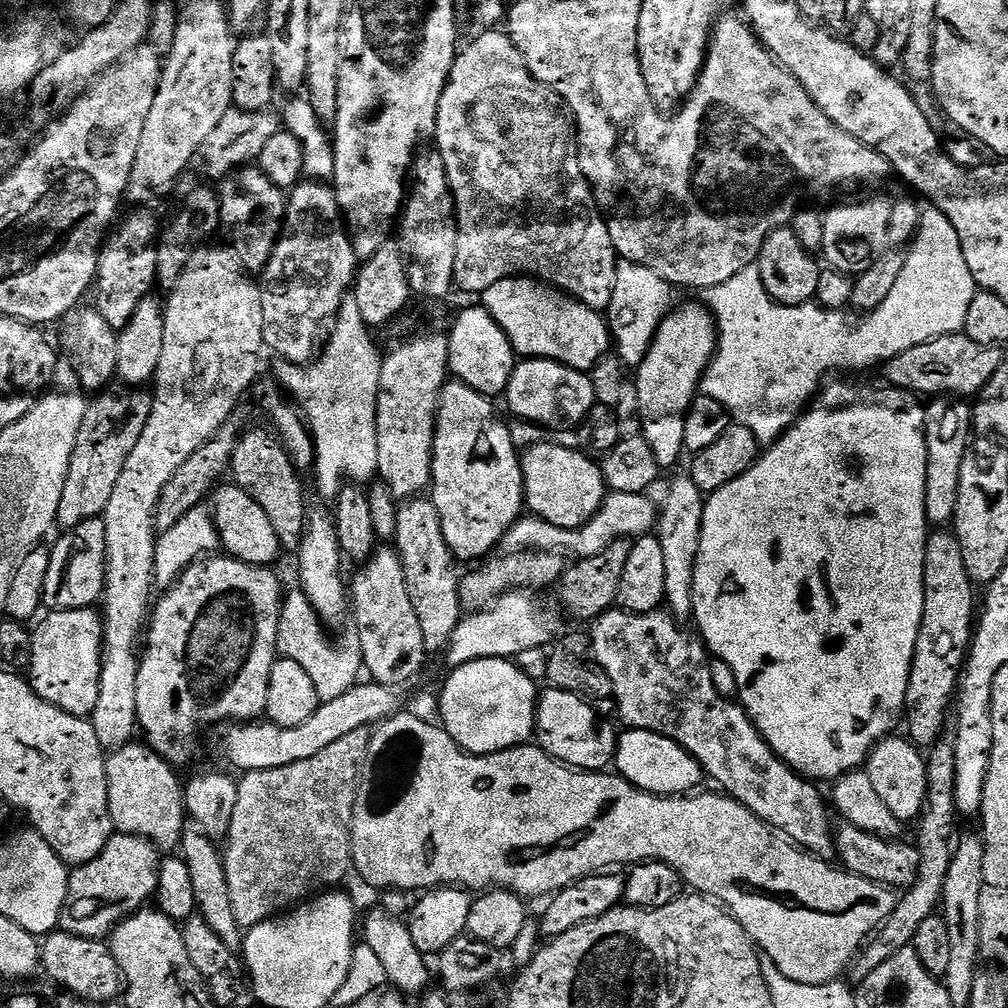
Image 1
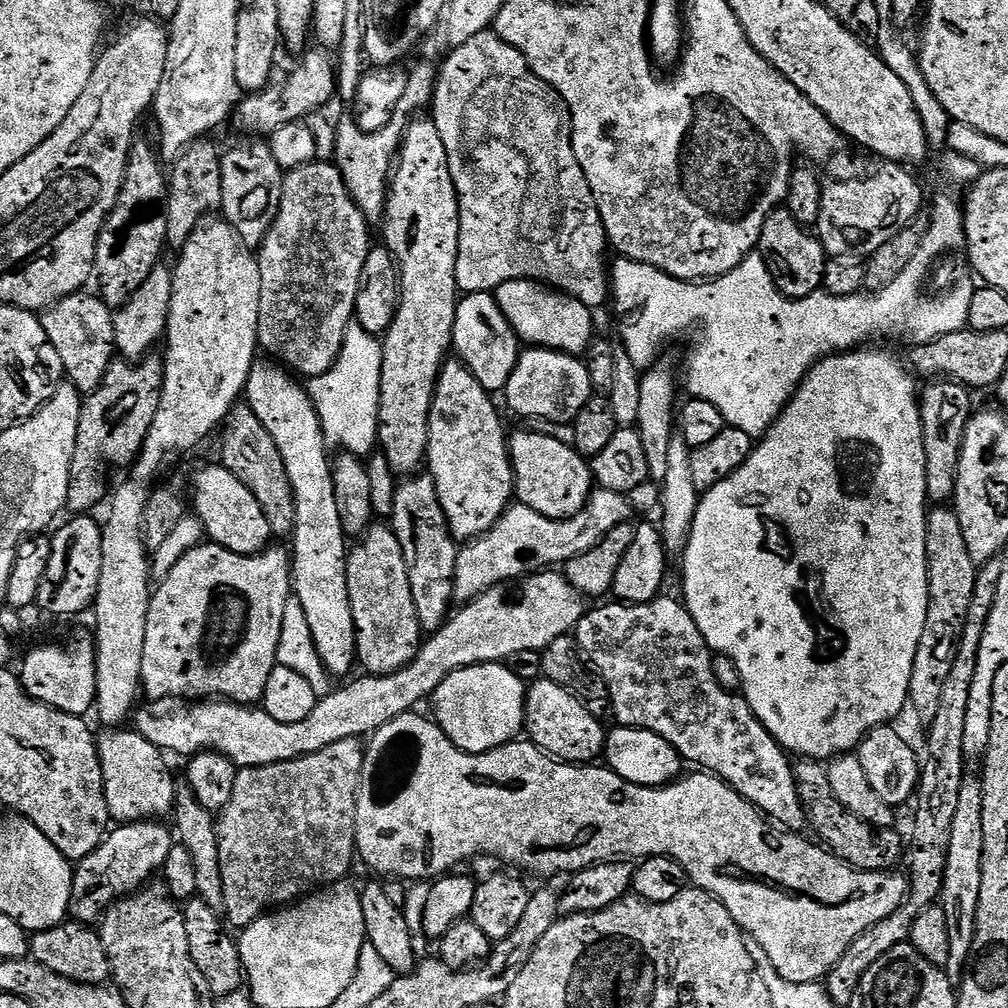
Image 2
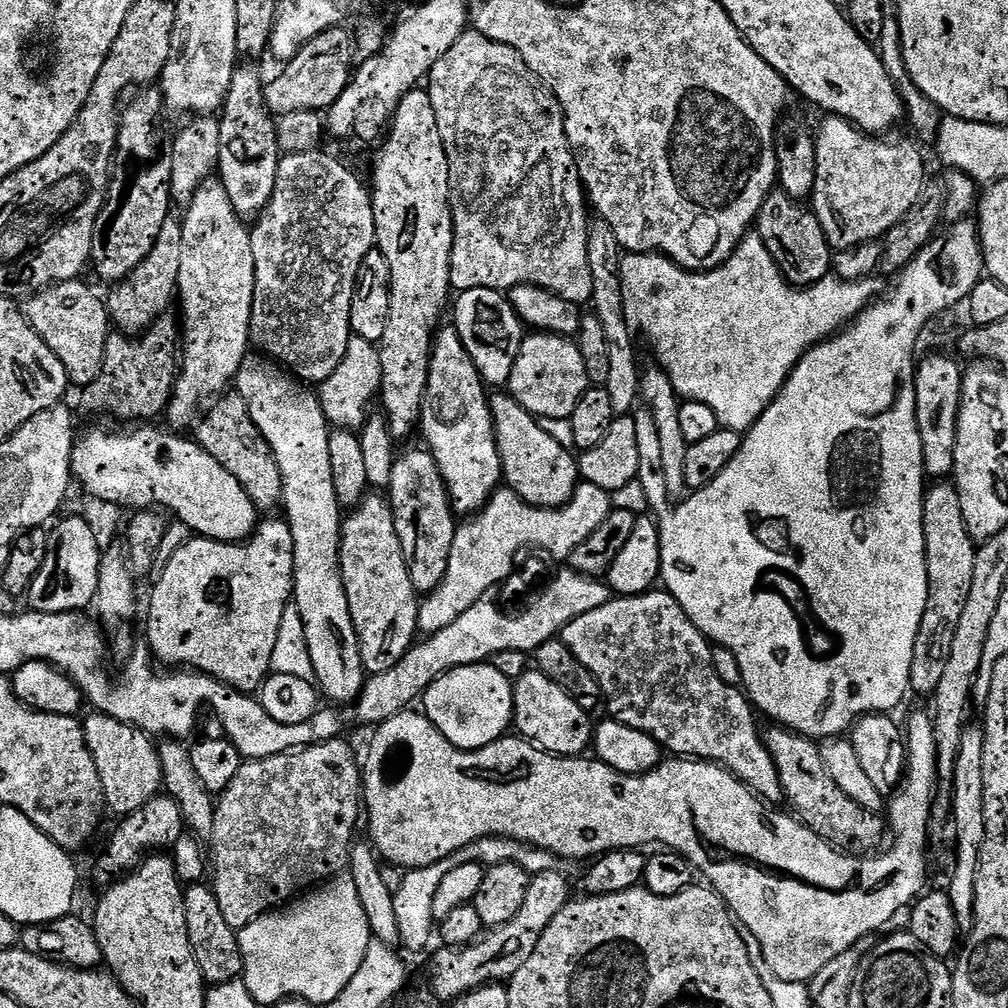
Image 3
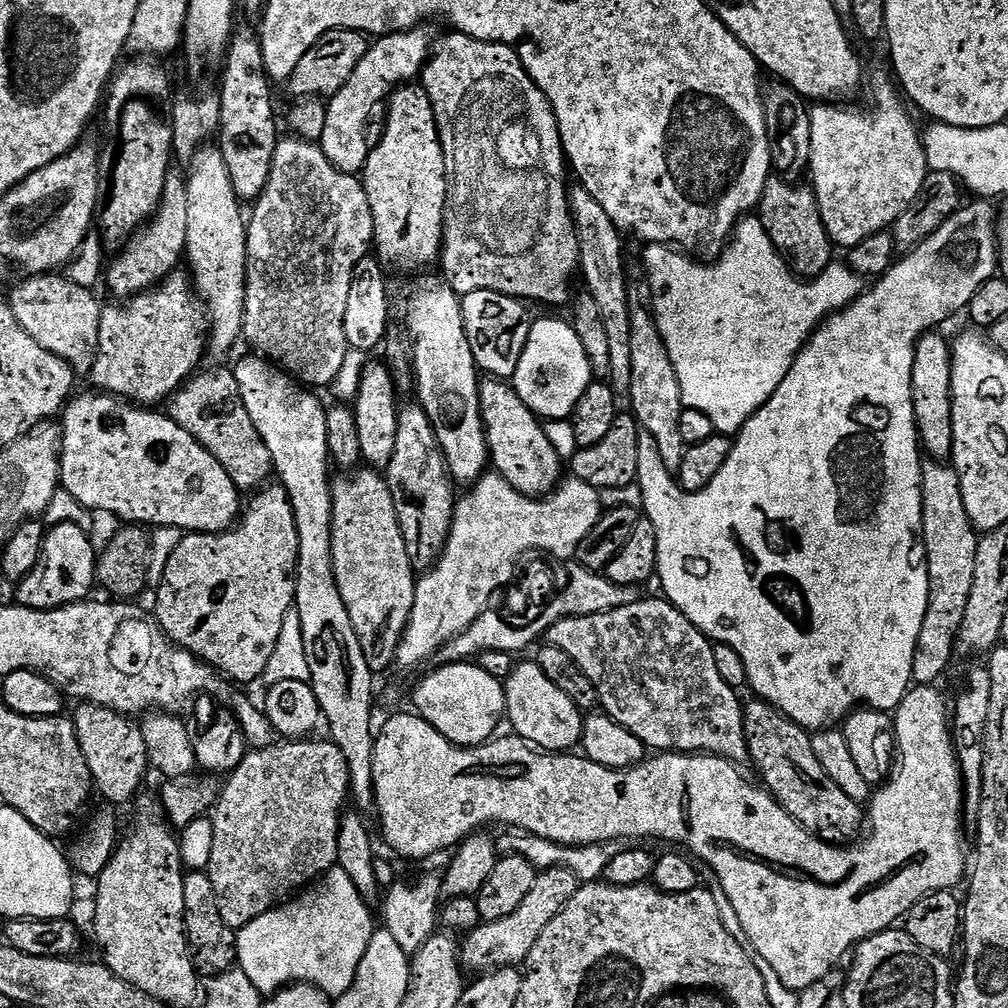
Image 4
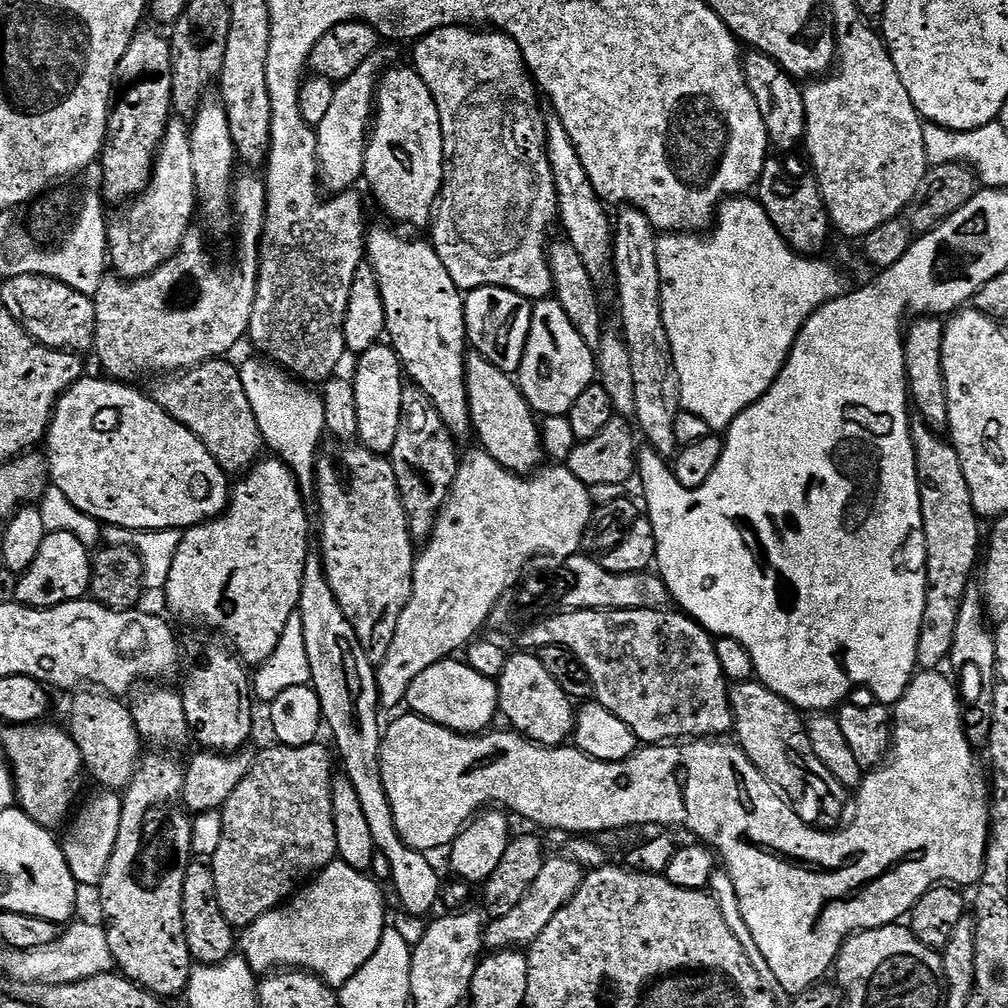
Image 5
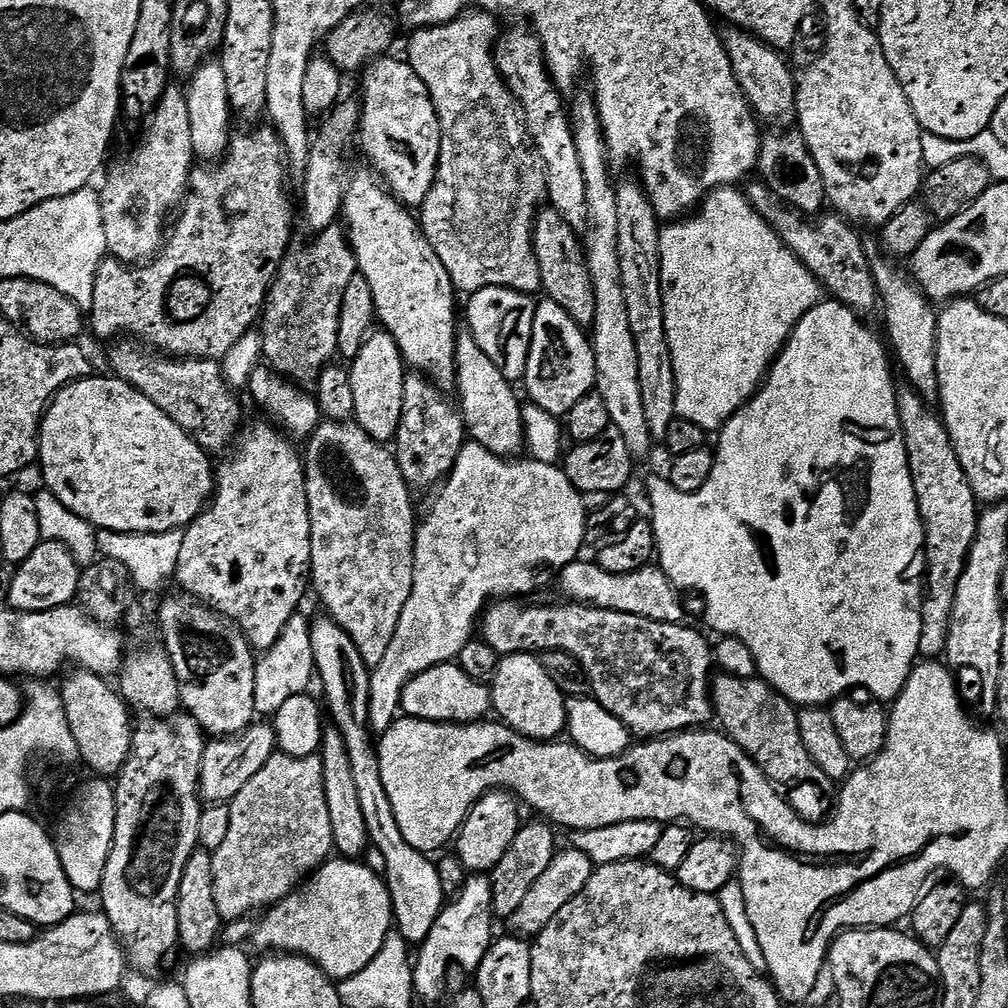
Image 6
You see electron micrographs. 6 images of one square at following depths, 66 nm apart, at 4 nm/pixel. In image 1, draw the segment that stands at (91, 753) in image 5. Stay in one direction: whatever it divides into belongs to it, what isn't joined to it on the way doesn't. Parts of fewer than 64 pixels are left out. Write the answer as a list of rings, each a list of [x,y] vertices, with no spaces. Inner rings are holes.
[[[133,742],[115,749],[105,759],[106,786],[110,802],[110,818],[113,829],[121,836],[141,836],[161,850],[175,849],[180,843],[186,827],[184,789],[182,780],[176,777],[177,769],[162,759],[154,749],[144,742]]]

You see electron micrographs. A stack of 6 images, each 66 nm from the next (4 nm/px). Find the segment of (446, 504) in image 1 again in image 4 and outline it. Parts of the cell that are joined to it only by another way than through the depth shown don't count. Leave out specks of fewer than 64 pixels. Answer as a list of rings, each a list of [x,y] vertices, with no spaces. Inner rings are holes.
[[[439,283],[422,285],[408,304],[407,339],[412,343],[410,359],[414,396],[420,407],[426,410],[430,426],[434,426],[434,434],[448,463],[448,475],[457,485],[472,486],[485,475],[490,464],[488,439],[480,409],[482,373],[476,366],[464,329],[461,297],[448,283]]]

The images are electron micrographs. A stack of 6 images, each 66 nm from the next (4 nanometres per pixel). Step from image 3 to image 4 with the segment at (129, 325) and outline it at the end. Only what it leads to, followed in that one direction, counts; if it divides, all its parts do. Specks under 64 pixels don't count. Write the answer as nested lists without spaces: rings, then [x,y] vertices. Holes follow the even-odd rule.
[[[169,175],[160,208],[148,221],[139,239],[123,255],[113,259],[116,260],[113,264],[111,261],[107,265],[106,284],[108,280],[109,290],[120,299],[117,301],[131,302],[153,291],[171,272],[177,271],[185,259],[188,251],[186,229],[190,227],[190,198],[185,177],[176,175]]]

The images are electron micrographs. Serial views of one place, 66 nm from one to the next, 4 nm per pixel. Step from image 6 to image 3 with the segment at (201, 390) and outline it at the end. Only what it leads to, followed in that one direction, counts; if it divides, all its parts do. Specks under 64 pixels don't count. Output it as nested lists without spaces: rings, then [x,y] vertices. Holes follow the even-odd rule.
[[[225,394],[211,405],[210,411],[195,425],[194,439],[200,447],[214,458],[246,490],[246,494],[254,502],[261,513],[272,514],[282,504],[282,474],[278,470],[278,462],[258,426],[250,418],[250,410],[246,402],[238,394]],[[212,412],[212,413],[211,413]],[[209,415],[209,416],[208,416]],[[208,416],[208,417],[207,417]],[[196,432],[196,433],[195,433]]]

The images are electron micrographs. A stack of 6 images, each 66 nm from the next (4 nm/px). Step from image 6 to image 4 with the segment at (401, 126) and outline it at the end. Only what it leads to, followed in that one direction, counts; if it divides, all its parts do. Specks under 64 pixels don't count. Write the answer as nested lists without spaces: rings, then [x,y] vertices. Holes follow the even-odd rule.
[[[424,87],[397,88],[387,108],[388,121],[384,124],[380,141],[377,144],[375,141],[369,151],[362,183],[366,198],[370,198],[374,248],[379,259],[389,265],[397,264],[404,272],[416,272],[435,260],[437,263],[442,256],[448,167],[432,103]]]

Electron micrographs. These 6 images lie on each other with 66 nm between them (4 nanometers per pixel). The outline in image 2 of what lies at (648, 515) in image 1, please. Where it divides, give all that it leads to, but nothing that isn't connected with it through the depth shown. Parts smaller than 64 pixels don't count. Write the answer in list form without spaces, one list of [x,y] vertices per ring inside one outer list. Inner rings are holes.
[[[597,487],[588,497],[586,506],[569,520],[551,520],[530,510],[525,504],[513,503],[489,532],[467,541],[457,551],[455,599],[460,602],[475,600],[480,593],[496,584],[523,577],[526,572],[524,560],[541,560],[544,566],[567,565],[569,560],[578,558],[578,554],[586,554],[586,550],[614,530],[614,526],[629,523],[633,516],[634,511],[625,493],[611,492],[602,487]]]

